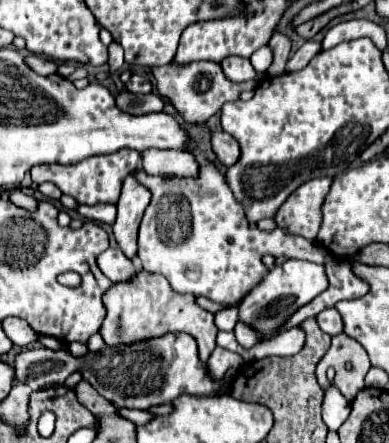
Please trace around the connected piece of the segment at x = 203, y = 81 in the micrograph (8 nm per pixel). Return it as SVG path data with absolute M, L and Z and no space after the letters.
M191 62L189 66L159 66L153 68L153 76L157 80L157 92L165 100L173 104L173 108L181 114L181 118L189 124L203 124L207 122L215 112L221 110L221 106L229 100L237 100L241 90L253 90L257 86L257 80L249 80L243 84L233 86L223 74L221 66L217 62Z

